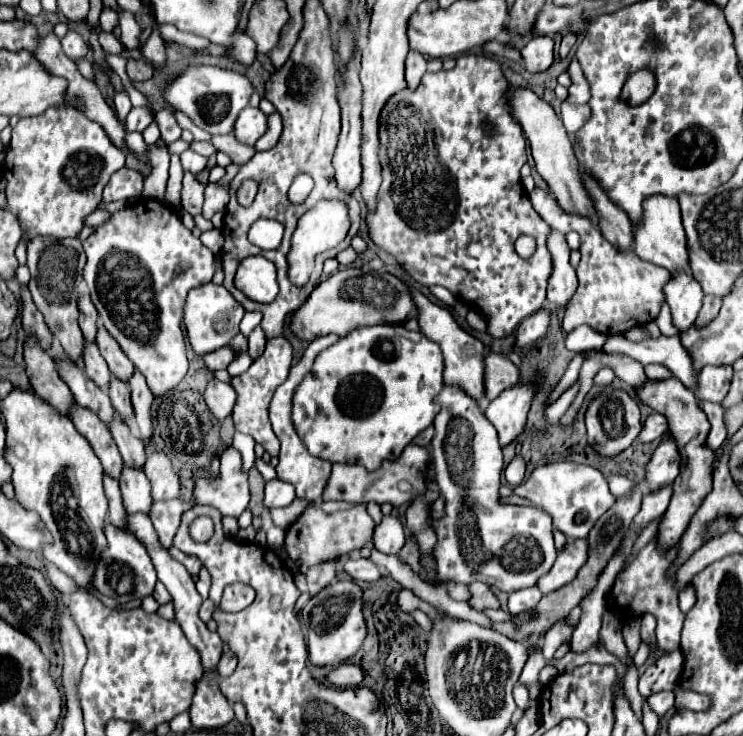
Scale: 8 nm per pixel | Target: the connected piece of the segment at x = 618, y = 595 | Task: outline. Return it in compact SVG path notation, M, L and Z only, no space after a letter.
M653 537L635 555L635 559L617 575L611 591L607 593L607 611L611 611L619 621L627 623L637 617L643 617L645 613L651 613L657 619L657 637L659 637L657 643L665 653L679 649L679 633L681 633L681 627L685 621L685 615L681 613L677 599L679 599L679 593L687 585L677 587L677 569L671 573L677 553L679 553L679 543L667 551L661 551L657 537Z

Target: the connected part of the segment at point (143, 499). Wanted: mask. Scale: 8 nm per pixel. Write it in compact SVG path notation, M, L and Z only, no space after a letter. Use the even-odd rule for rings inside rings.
M123 463L123 477L119 477L119 485L127 513L137 513L137 511L149 513L153 499L143 469L131 469L131 465Z

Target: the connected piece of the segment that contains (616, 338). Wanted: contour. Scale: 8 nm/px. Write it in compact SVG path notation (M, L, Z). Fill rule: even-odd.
M613 335L603 345L603 351L607 355L629 355L641 365L659 363L665 365L673 377L677 377L687 389L695 391L695 385L699 381L699 373L695 373L695 365L691 365L691 355L687 349L683 349L683 343L679 341L679 335L665 337L659 335L657 339L645 339L641 343L631 343L623 335Z

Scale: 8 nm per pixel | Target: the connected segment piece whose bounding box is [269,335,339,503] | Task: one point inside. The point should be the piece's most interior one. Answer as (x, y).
(309, 475)

